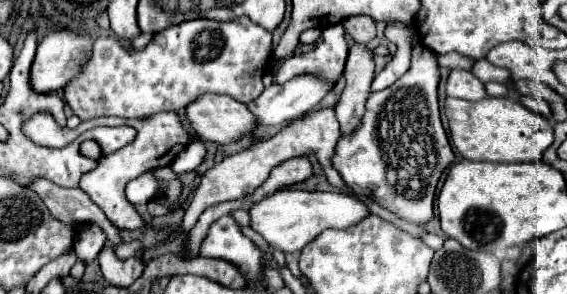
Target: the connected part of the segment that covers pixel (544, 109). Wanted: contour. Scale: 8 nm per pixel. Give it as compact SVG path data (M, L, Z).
M521 97L521 103L527 105L531 111L543 115L543 117L551 117L551 105L543 99L537 99L537 97Z

